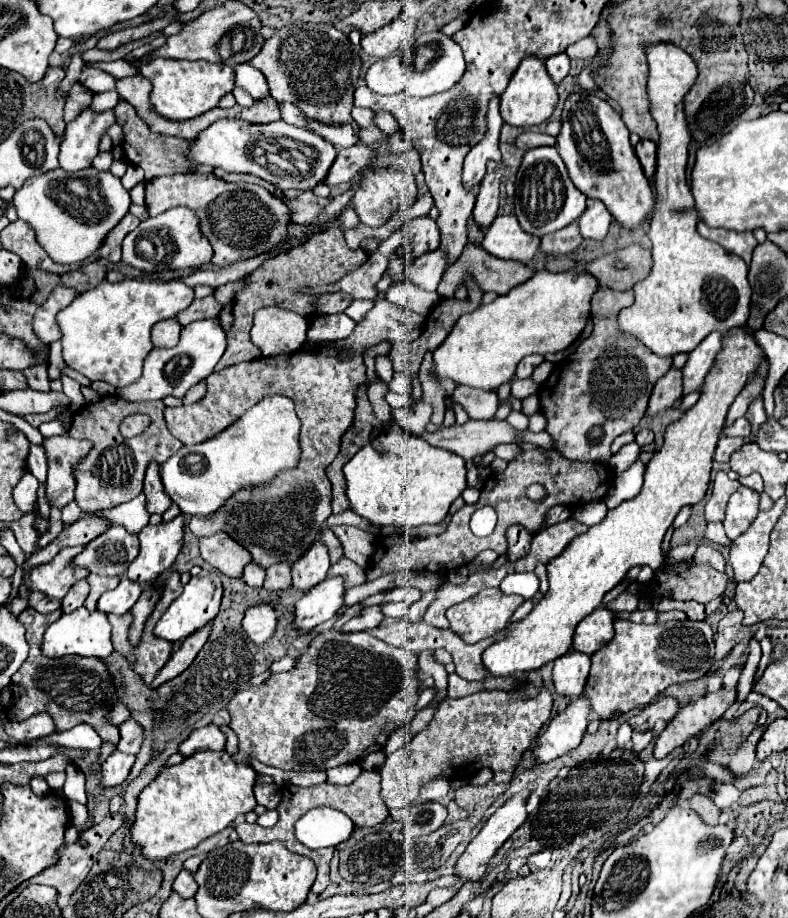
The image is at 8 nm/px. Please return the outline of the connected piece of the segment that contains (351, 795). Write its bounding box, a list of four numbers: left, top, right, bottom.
[236,770,388,894]

